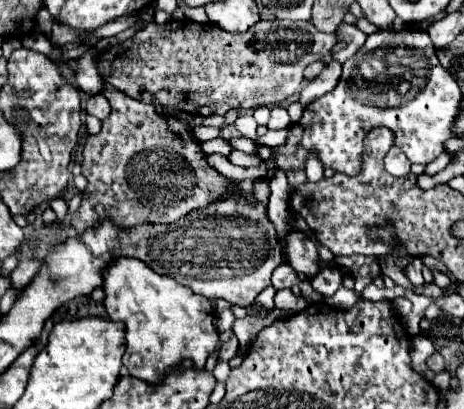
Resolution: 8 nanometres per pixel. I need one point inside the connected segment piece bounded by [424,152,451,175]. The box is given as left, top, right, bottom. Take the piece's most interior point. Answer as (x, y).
(443, 160)

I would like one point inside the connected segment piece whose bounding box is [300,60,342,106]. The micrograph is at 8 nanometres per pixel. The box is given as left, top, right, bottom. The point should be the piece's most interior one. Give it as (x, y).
(330, 75)

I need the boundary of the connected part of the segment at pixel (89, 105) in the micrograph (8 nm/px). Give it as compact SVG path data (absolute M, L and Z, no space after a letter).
M94 94L94 96L90 96L88 102L86 102L86 112L92 114L92 116L96 116L98 120L108 118L108 114L110 114L108 100L106 100L102 94Z

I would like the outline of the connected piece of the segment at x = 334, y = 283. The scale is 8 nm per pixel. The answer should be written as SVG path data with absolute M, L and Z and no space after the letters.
M324 268L320 274L318 274L318 278L312 278L310 280L310 284L312 284L312 288L320 294L320 296L334 296L336 294L336 290L340 288L340 284L342 284L342 274L338 272L338 270L334 270L334 268Z

